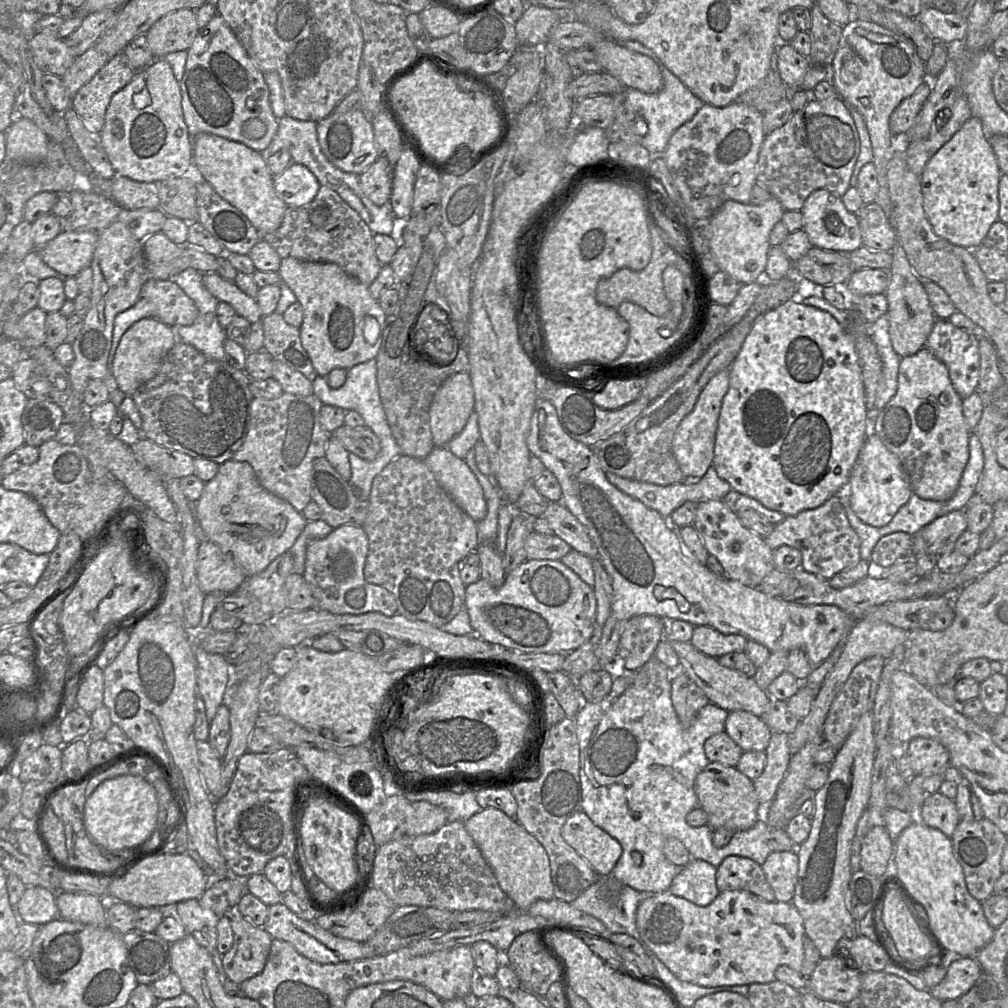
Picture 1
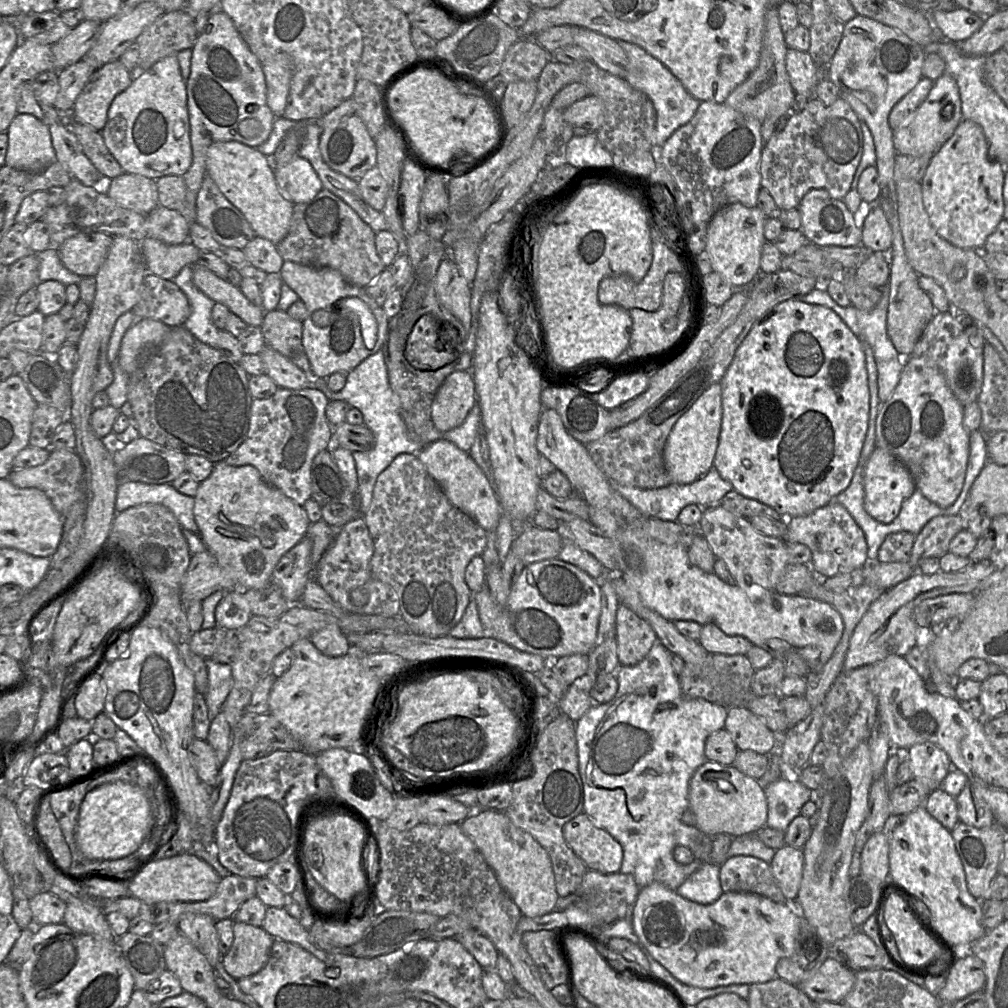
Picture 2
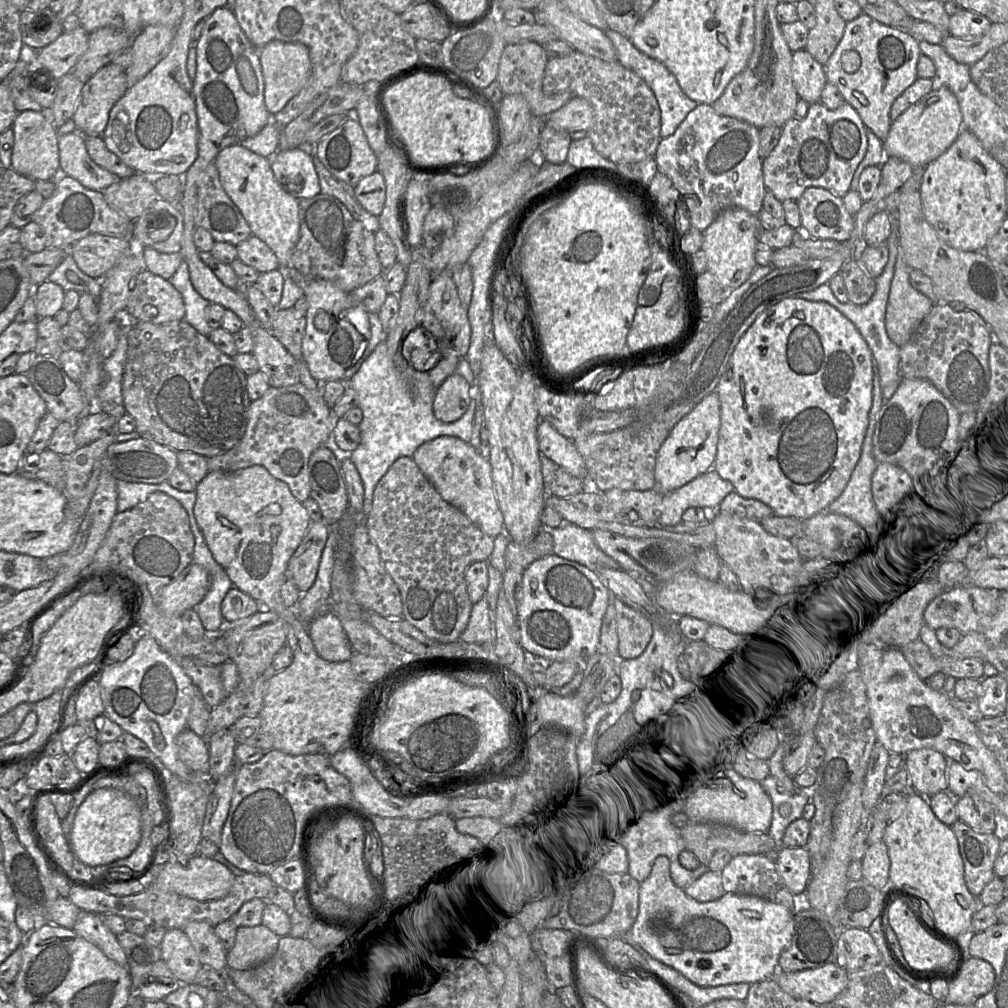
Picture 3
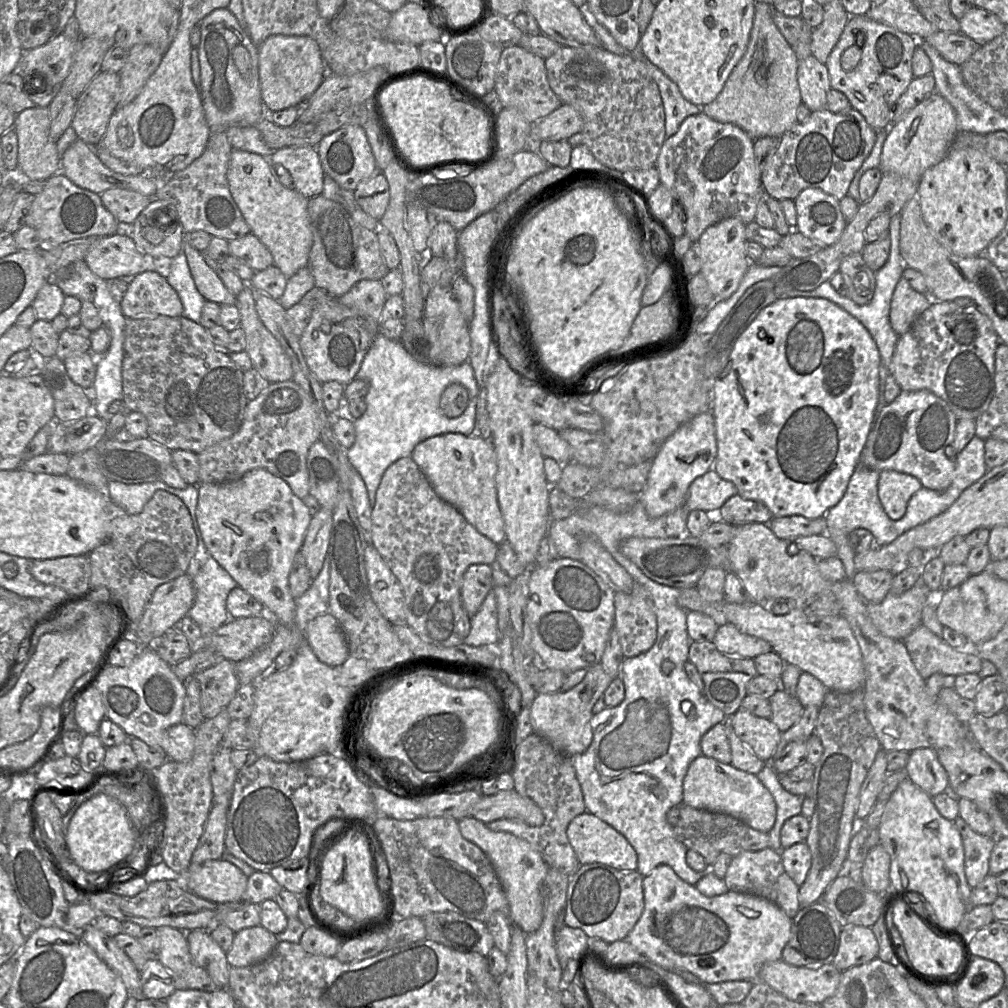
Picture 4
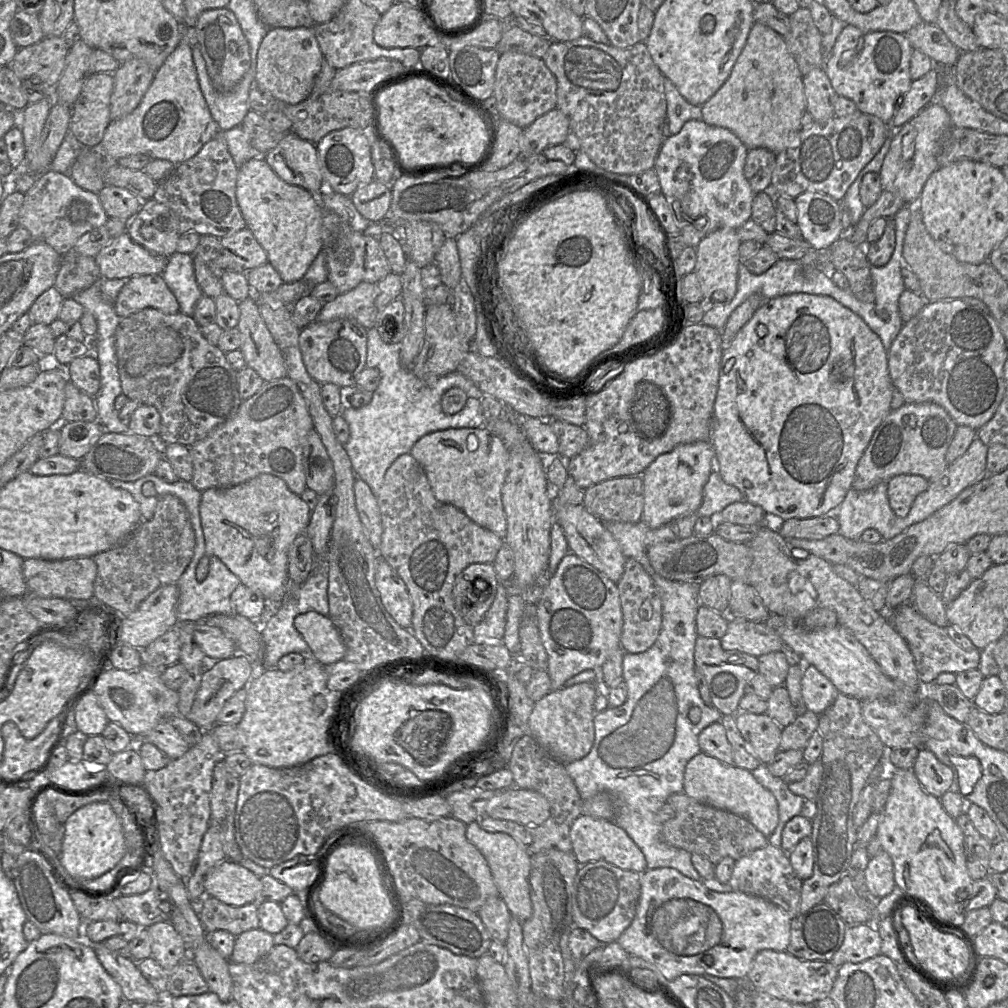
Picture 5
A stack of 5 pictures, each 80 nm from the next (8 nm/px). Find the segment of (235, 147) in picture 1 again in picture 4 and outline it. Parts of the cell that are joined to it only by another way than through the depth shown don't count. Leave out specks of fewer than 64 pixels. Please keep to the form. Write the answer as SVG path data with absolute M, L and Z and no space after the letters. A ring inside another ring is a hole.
M232 150L227 179L231 195L250 232L270 250L274 265L287 278L306 267L313 242L308 215L309 199L282 185L266 157L245 150Z

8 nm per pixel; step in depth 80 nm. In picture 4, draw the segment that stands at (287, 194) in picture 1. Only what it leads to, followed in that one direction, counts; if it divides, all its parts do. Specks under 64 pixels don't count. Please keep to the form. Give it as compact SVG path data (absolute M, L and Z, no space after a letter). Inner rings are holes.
M284 147L267 158L273 174L285 187L308 199L321 195L324 172L316 147Z

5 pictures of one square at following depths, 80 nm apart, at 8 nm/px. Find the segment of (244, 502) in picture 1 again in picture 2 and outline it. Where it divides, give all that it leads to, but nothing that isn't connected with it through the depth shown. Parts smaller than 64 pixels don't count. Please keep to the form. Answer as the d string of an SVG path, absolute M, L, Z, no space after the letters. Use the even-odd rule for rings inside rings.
M224 461L214 464L209 477L199 483L195 495L194 518L207 550L244 590L263 590L272 584L272 573L290 549L307 535L310 521L303 506L279 489L266 483L252 465L231 466Z

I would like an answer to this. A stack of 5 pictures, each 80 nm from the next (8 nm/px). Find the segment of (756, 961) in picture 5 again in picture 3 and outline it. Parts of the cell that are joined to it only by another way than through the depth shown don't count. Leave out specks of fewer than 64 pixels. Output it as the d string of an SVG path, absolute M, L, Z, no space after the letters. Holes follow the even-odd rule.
M835 963L797 972L778 972L773 976L783 991L802 999L828 1007L846 988L848 972Z

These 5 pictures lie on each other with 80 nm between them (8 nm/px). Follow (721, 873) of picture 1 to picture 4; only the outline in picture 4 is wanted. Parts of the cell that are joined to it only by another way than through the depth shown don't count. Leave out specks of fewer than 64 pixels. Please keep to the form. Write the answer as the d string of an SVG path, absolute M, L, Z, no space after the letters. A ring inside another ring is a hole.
M770 847L755 851L742 852L733 857L724 877L729 891L758 896L775 903L789 918L793 919L801 909L799 903L799 886L786 873L780 851Z

